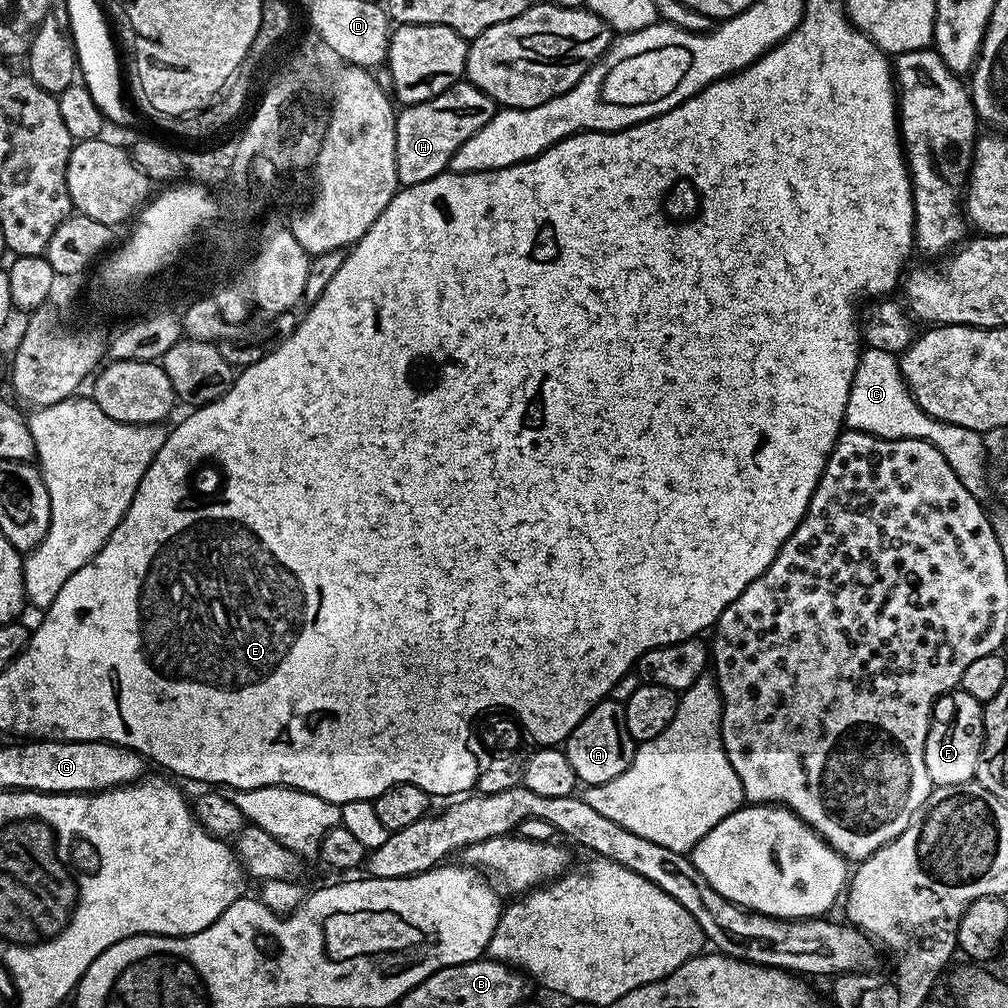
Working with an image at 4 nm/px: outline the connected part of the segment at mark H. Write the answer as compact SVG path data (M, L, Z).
M461 82L450 86L442 94L421 104L409 104L396 113L394 130L394 166L398 170L398 185L409 188L418 182L426 182L440 175L452 163L452 155L498 110L496 101L491 100L478 86Z

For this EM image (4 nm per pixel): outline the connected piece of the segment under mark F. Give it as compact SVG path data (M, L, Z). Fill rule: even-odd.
M959 690L945 692L944 695L938 697L932 706L932 718L928 722L926 746L924 747L926 770L930 774L933 785L954 786L955 784L969 783L975 777L978 758L983 745L984 704L974 698L970 698L970 694Z

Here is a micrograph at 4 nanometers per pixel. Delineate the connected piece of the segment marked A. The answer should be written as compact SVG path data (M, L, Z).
M605 698L595 704L578 722L578 726L569 734L562 745L566 758L570 758L570 766L574 766L574 774L581 785L605 784L610 778L618 778L636 753L637 741L633 740L630 730L626 730L626 714L624 705L614 699Z

